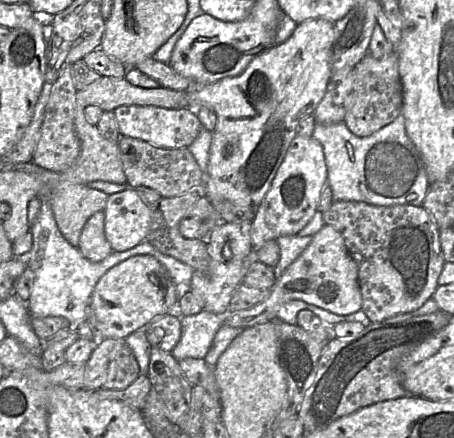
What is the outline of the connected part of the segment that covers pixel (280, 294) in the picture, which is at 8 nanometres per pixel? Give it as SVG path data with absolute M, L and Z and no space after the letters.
M324 225L307 248L276 280L269 296L261 303L245 310L225 315L224 324L245 329L276 319L284 303L302 300L337 315L348 315L362 309L358 280L358 265L347 249L343 235L331 225Z

